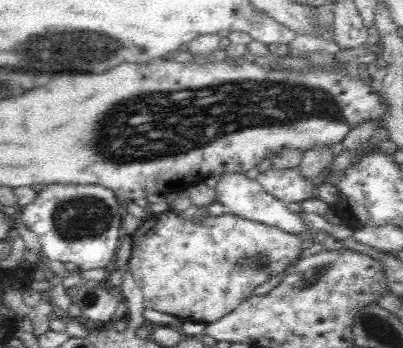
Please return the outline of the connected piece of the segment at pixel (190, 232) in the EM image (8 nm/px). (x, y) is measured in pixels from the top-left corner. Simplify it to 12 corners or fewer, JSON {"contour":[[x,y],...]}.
{"contour":[[161,208],[131,235],[145,309],[194,323],[283,274],[300,236]]}

